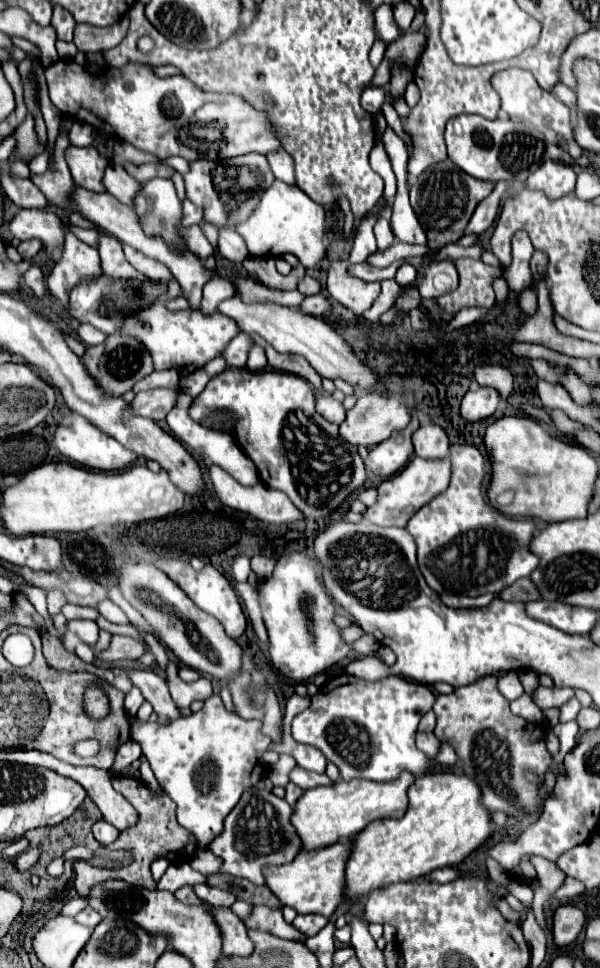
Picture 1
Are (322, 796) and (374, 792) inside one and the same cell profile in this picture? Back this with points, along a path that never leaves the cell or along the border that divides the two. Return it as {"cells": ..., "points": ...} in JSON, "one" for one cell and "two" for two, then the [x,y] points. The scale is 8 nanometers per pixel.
{"cells":"one","points":[[366,802]]}

